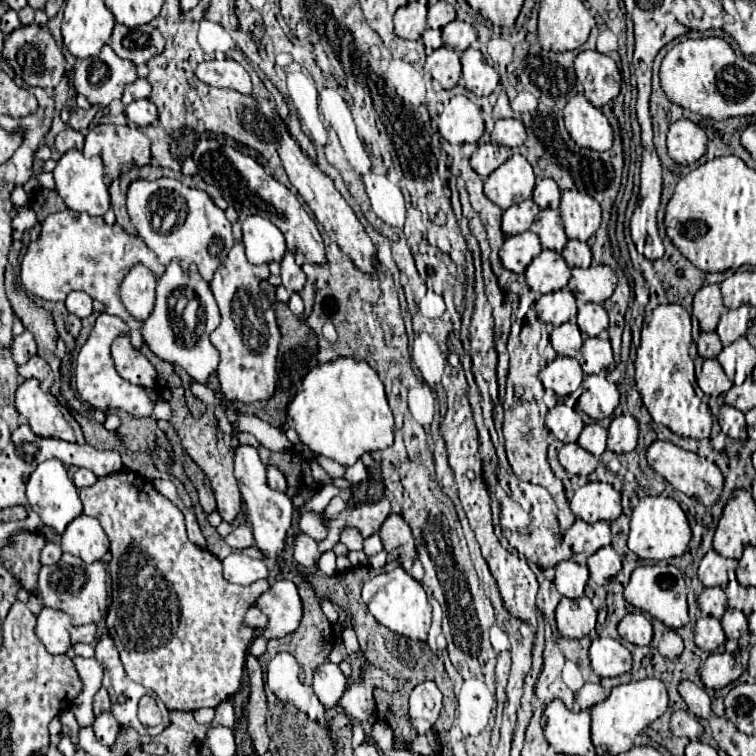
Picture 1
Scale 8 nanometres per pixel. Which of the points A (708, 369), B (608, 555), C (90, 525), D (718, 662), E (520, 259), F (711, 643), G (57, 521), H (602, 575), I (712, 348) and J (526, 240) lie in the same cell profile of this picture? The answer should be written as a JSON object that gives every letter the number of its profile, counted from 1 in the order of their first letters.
{"A":1,"B":2,"C":3,"D":4,"E":5,"F":6,"G":7,"H":2,"I":8,"J":5}

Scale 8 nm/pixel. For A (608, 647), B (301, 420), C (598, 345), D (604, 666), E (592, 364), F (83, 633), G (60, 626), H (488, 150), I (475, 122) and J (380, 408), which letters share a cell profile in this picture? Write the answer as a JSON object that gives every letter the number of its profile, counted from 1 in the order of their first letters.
{"A":1,"B":2,"C":3,"D":1,"E":3,"F":4,"G":5,"H":6,"I":7,"J":2}

